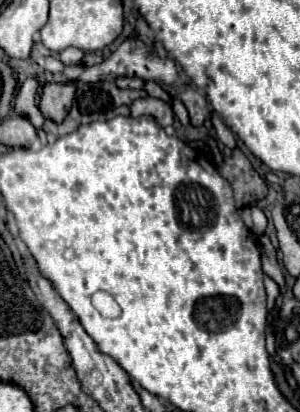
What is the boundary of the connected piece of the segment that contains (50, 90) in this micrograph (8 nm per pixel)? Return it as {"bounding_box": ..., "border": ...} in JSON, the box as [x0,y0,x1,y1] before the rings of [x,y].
{"bounding_box":[40,84,76,122],"border":[[[46,84],[44,92],[40,96],[40,112],[44,118],[62,122],[66,118],[66,112],[72,108],[76,86],[64,86],[64,84]]]}

